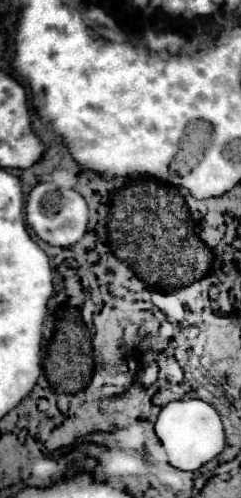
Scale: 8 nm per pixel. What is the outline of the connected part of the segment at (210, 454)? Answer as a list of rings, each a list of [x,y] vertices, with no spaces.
[[[201,399],[167,403],[159,413],[155,431],[167,451],[167,461],[181,471],[197,471],[201,465],[217,457],[225,447],[225,431],[217,409]]]

